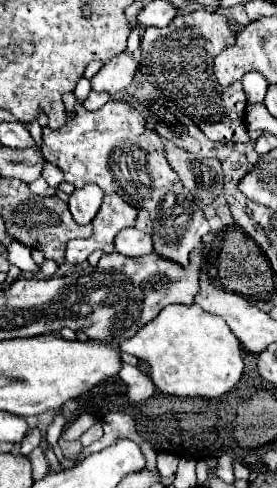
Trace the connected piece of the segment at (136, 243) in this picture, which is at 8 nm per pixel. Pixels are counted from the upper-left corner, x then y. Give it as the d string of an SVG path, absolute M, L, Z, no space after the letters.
M123 229L115 239L115 251L125 257L143 257L153 253L151 235L137 229Z

